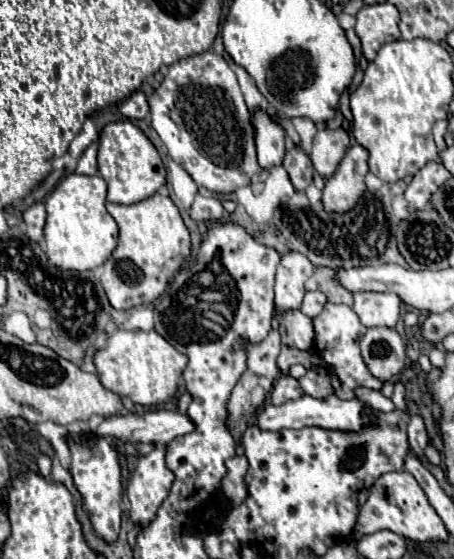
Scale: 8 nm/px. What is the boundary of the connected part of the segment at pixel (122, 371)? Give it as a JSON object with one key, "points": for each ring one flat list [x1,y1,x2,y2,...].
{"points":[[115,329,107,335,107,345,97,349,95,367,105,389,129,397,133,403,151,407,167,401,177,391,177,381,187,367,187,357,167,343,155,329,153,331,129,331]]}

